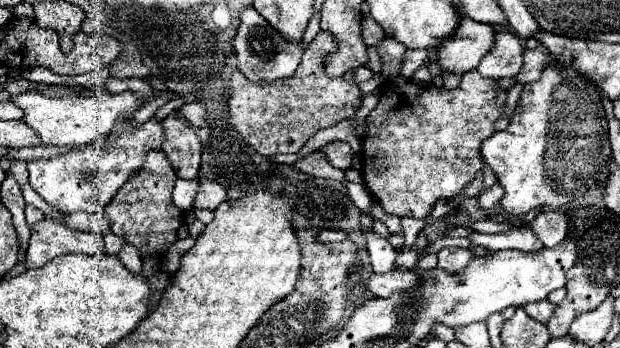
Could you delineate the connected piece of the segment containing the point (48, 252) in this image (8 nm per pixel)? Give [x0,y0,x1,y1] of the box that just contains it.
[26,220,104,268]

